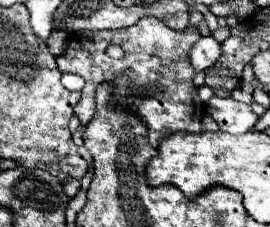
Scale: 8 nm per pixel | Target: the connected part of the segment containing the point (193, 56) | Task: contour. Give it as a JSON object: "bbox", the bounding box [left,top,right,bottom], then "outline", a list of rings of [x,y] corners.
{"bbox":[190,35,220,71],"outline":[[[212,35],[200,37],[190,49],[190,61],[196,71],[210,69],[218,61],[218,57],[220,57],[220,43],[212,39]]]}

